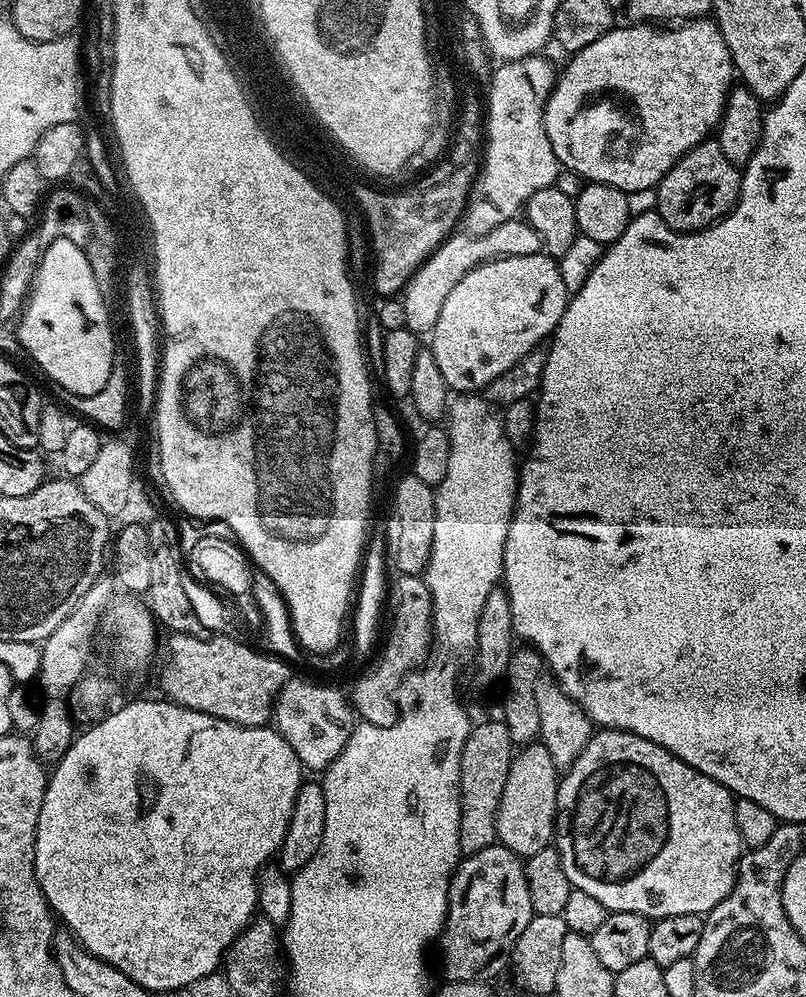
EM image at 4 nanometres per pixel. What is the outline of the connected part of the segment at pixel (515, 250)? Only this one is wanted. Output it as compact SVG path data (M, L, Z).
M517 218L502 222L488 234L469 236L453 234L442 241L429 260L408 279L408 284L402 293L402 310L406 310L404 327L417 334L431 333L432 327L438 322L438 314L442 314L442 306L450 295L450 290L462 282L462 278L477 264L486 260L495 260L502 256L525 256L538 251L538 241L534 230L523 219Z

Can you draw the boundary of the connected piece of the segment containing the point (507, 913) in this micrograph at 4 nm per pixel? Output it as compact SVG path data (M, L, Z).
M497 842L478 854L464 856L448 887L448 913L438 944L444 947L444 972L449 981L479 980L506 968L512 947L534 915L525 861Z

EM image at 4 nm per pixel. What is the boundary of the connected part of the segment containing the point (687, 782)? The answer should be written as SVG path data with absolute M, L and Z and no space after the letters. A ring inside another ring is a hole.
M600 728L593 731L590 742L586 742L586 750L582 750L582 754L578 754L578 758L570 767L559 777L556 786L556 831L554 833L554 847L562 858L562 866L566 870L566 878L572 883L573 888L578 890L586 890L586 894L590 894L593 898L598 898L598 902L602 902L602 906L606 906L609 912L629 912L630 914L642 914L651 918L653 921L662 918L670 918L674 914L694 914L699 916L706 914L714 906L718 906L718 902L722 902L722 898L726 898L730 894L730 890L736 884L736 869L740 867L740 857L742 855L742 845L740 843L740 835L738 834L738 822L734 822L734 806L736 800L726 786L722 786L714 778L710 778L706 774L702 774L696 768L691 768L686 762L682 762L674 754L670 754L670 750L666 750L662 746L658 746L654 742L650 742L646 738L642 738L633 732L623 732L617 728Z

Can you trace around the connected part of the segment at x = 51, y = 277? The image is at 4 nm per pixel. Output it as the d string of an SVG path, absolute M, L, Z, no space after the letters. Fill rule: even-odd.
M69 240L50 242L44 249L42 262L32 280L32 290L28 294L23 312L20 313L18 335L27 359L32 359L57 384L57 389L79 396L98 394L98 390L106 386L114 370L111 323L113 324L113 321L108 315L102 294L99 293L85 249Z

